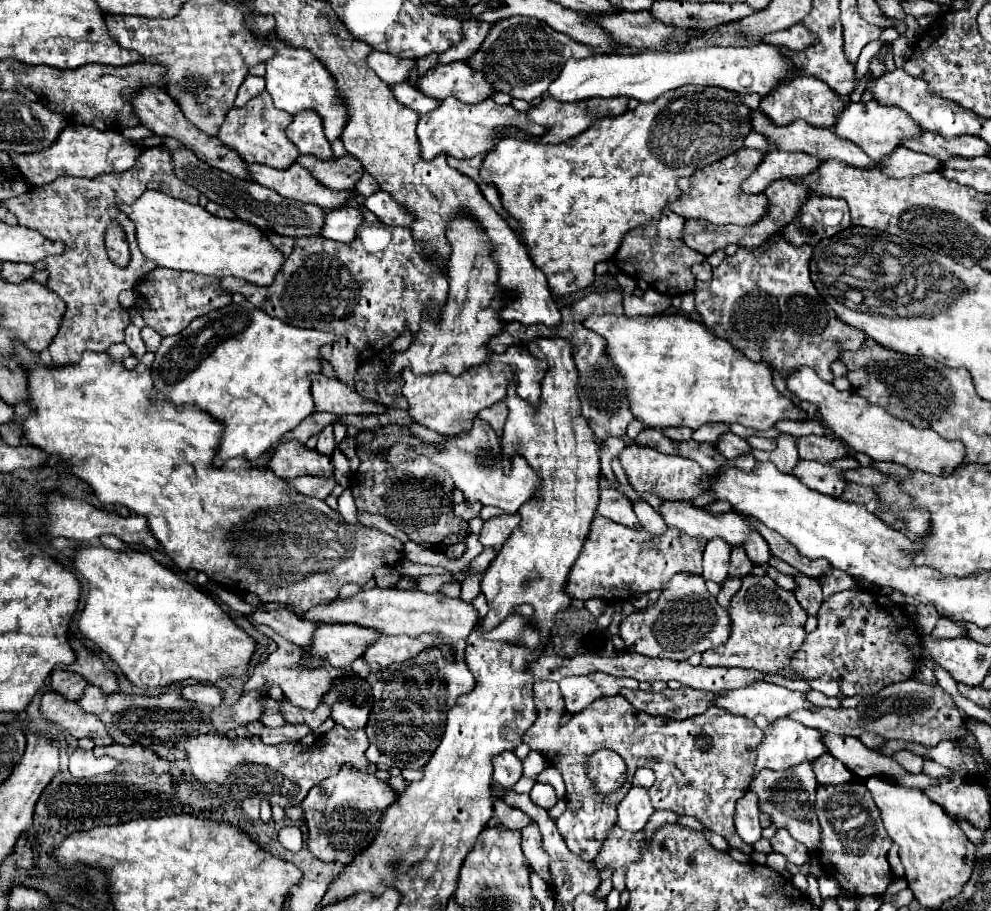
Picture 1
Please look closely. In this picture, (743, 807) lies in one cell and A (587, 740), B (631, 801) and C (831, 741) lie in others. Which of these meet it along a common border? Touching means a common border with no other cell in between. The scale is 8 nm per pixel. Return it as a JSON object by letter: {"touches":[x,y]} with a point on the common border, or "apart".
{"A":{"touches":[733,821]},"B":"apart","C":"apart"}

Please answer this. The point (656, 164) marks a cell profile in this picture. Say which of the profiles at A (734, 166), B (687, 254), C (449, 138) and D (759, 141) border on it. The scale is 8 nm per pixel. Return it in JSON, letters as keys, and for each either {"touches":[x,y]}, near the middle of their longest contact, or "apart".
{"A":{"touches":[717,160]},"B":{"touches":[639,228]},"C":{"touches":[495,146]},"D":{"touches":[745,137]}}

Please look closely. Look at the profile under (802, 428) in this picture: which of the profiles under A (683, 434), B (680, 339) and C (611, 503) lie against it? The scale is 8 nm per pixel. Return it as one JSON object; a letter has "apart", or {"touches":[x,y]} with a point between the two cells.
{"A":"apart","B":{"touches":[790,420]},"C":"apart"}

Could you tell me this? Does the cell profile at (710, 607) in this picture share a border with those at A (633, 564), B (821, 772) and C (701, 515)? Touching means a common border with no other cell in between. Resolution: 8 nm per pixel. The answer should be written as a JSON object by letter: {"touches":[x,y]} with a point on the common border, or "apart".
{"A":{"touches":[681,571]},"B":"apart","C":"apart"}

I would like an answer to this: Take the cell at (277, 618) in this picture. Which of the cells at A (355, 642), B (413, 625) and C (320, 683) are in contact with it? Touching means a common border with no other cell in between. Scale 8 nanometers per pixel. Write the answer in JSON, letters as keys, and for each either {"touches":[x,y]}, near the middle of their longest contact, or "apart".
{"A":{"touches":[312,637]},"B":{"touches":[309,620]},"C":{"touches":[282,636]}}

